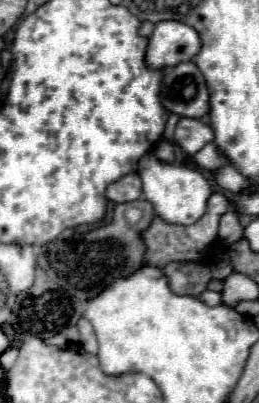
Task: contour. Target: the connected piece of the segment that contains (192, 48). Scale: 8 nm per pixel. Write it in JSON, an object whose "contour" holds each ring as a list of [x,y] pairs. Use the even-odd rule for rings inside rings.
{"contour":[[[177,20],[157,22],[153,34],[149,36],[145,64],[153,70],[163,70],[191,60],[201,48],[199,34]]]}

